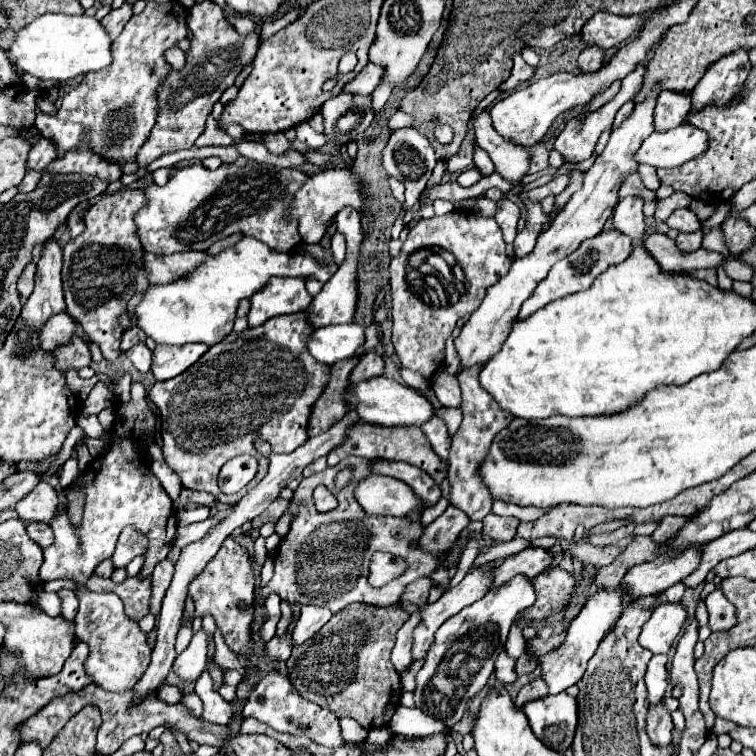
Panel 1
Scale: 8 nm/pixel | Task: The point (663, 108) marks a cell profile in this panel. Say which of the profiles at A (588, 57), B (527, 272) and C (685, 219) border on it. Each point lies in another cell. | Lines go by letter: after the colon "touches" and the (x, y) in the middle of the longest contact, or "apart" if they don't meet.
A: apart
B: touches (653, 111)
C: apart

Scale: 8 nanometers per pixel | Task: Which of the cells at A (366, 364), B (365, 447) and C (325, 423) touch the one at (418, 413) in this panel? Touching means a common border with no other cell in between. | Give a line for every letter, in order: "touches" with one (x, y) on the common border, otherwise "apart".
A: touches (367, 379)
B: touches (386, 426)
C: touches (345, 398)

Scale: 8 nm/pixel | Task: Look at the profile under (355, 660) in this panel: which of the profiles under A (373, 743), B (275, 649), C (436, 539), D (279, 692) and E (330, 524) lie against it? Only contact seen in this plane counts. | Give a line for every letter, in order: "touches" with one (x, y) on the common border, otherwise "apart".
A: touches (378, 727)
B: touches (290, 652)
C: apart
D: touches (308, 699)
E: touches (366, 603)

